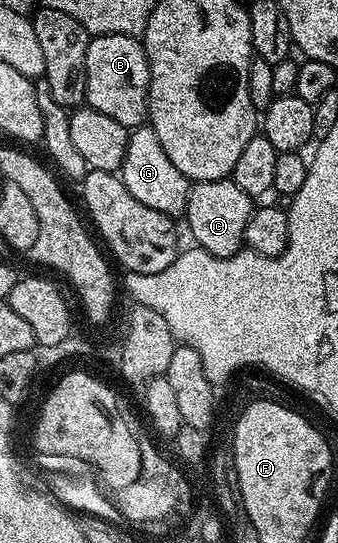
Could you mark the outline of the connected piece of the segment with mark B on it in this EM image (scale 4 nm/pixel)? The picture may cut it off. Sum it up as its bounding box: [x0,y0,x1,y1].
[85,34,149,128]

